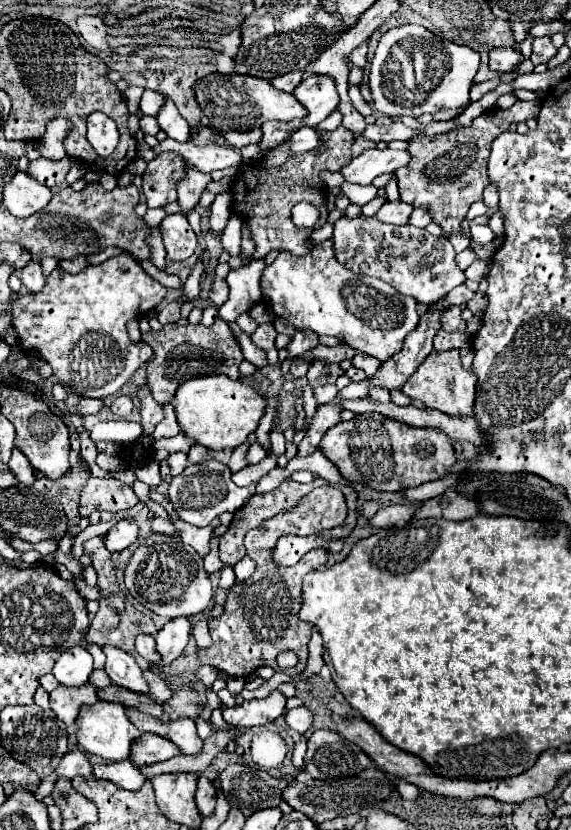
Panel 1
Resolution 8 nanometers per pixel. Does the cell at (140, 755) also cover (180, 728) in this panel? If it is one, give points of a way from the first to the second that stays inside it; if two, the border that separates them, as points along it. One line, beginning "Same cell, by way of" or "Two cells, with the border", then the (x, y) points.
Two cells, with the border (144, 734), (152, 733), (172, 741), (181, 749), (181, 754)

